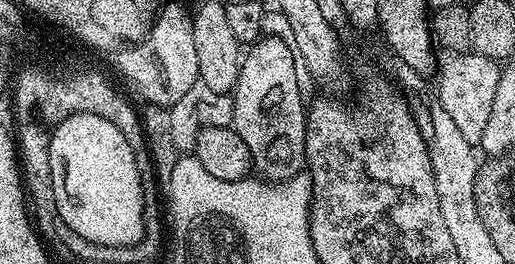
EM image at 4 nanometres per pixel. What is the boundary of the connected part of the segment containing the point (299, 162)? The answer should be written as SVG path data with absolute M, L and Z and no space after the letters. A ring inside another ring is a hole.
M261 36L243 54L236 88L230 94L231 128L242 135L242 143L250 149L253 170L272 183L301 176L306 165L306 100L300 94L296 65L298 69L297 54L289 42L278 37Z

